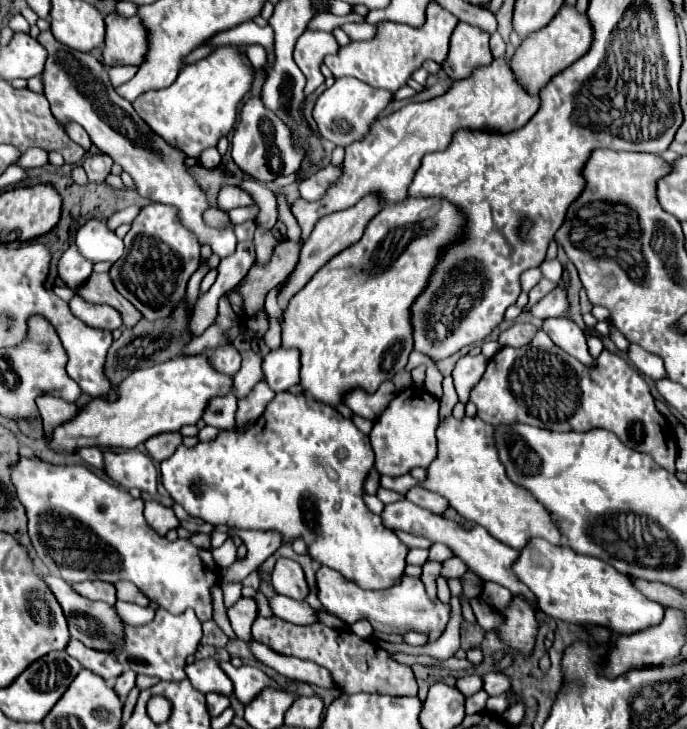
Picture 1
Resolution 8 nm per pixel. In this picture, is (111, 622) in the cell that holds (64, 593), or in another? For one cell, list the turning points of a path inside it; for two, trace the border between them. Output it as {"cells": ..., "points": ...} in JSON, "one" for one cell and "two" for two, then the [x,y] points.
{"cells":"one","points":[[87,608]]}

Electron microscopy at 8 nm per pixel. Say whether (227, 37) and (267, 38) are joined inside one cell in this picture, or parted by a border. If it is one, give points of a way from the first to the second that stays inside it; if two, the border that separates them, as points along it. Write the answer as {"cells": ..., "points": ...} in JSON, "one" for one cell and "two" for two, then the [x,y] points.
{"cells":"one","points":[[247,32]]}

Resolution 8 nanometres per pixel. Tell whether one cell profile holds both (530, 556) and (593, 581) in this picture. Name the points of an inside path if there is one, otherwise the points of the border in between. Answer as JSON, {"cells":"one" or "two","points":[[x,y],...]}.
{"cells":"one","points":[[573,570],[595,574]]}

